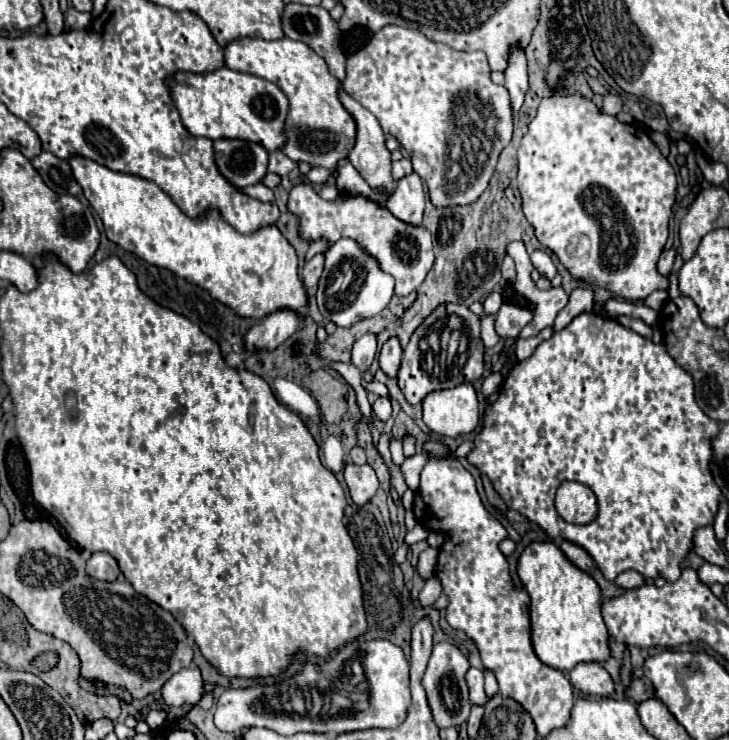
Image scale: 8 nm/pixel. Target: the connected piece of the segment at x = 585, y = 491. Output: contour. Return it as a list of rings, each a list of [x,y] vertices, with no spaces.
[[[563,481],[555,495],[555,509],[567,523],[587,525],[597,517],[597,497],[583,483]]]

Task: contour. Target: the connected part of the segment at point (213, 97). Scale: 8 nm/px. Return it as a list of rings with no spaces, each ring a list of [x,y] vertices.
[[[225,65],[209,73],[177,71],[169,75],[165,83],[181,115],[181,121],[191,135],[207,137],[211,141],[223,137],[245,139],[245,141],[261,143],[267,151],[281,149],[281,143],[285,143],[285,135],[281,135],[281,127],[289,111],[289,101],[275,83],[265,81],[251,73],[233,71]]]

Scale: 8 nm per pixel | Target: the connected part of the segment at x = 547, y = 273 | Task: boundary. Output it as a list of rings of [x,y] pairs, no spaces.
[[[533,251],[533,253],[531,253],[531,263],[533,263],[533,267],[535,267],[543,277],[547,277],[547,279],[553,279],[555,273],[557,273],[551,257],[549,257],[545,251]]]

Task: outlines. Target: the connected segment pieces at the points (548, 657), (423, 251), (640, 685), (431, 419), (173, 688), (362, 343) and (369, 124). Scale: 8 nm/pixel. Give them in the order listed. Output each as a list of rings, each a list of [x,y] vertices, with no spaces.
[[[551,541],[529,545],[519,557],[517,573],[531,597],[533,649],[545,665],[569,673],[577,663],[609,659],[609,633],[601,617],[603,597],[593,577],[573,567]]]
[[[297,183],[289,191],[287,209],[299,217],[299,235],[305,241],[319,241],[327,239],[327,247],[331,247],[337,239],[347,237],[353,239],[367,255],[371,255],[381,271],[395,277],[395,295],[403,297],[415,291],[423,279],[427,277],[429,269],[433,267],[433,245],[431,245],[431,233],[423,225],[411,225],[391,215],[387,207],[381,207],[379,203],[373,203],[371,199],[363,195],[351,195],[351,193],[339,193],[334,201],[321,199],[311,183]]]
[[[635,679],[633,685],[631,685],[629,691],[627,691],[627,697],[629,697],[631,701],[635,701],[635,703],[641,703],[643,699],[647,699],[647,697],[649,697],[649,691],[647,691],[645,679]]]
[[[471,383],[433,391],[423,399],[423,423],[443,437],[467,435],[479,425],[479,403]]]
[[[197,665],[185,667],[175,673],[161,689],[167,705],[197,705],[203,695],[203,677]]]
[[[363,335],[355,347],[353,347],[353,357],[351,357],[351,363],[355,363],[361,373],[365,373],[369,369],[369,365],[373,363],[375,359],[375,351],[377,351],[377,339],[375,335]]]
[[[339,89],[339,99],[343,103],[343,107],[351,113],[351,117],[355,119],[357,125],[357,135],[355,135],[355,145],[349,151],[349,161],[357,167],[357,171],[363,175],[363,179],[375,189],[375,187],[385,187],[387,193],[393,191],[393,183],[395,179],[391,177],[391,153],[385,147],[385,137],[383,137],[383,129],[379,125],[379,121],[375,119],[375,115],[371,115],[363,105],[359,105],[353,97],[349,97],[343,89]]]

